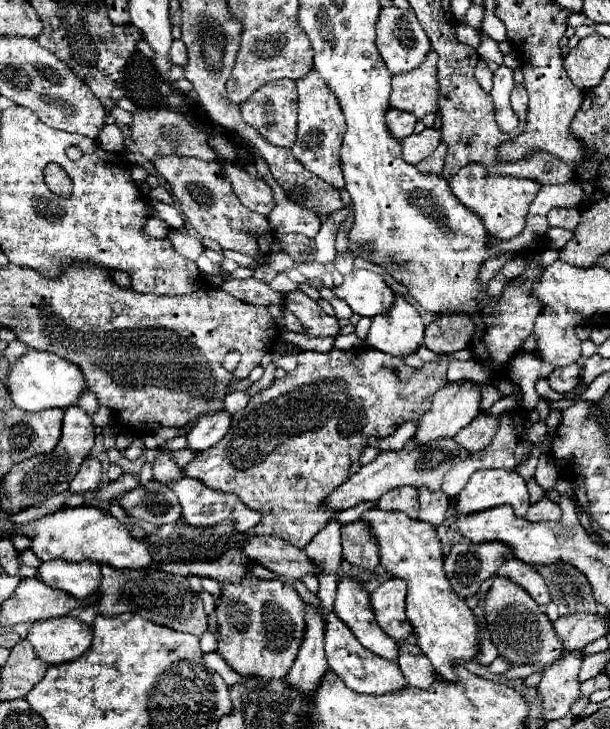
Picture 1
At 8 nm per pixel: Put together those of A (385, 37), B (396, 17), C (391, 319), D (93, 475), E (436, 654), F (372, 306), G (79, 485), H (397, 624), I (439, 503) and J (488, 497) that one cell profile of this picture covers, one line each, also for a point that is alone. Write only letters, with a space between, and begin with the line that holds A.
A B
C
D G
E
F
H
I
J

